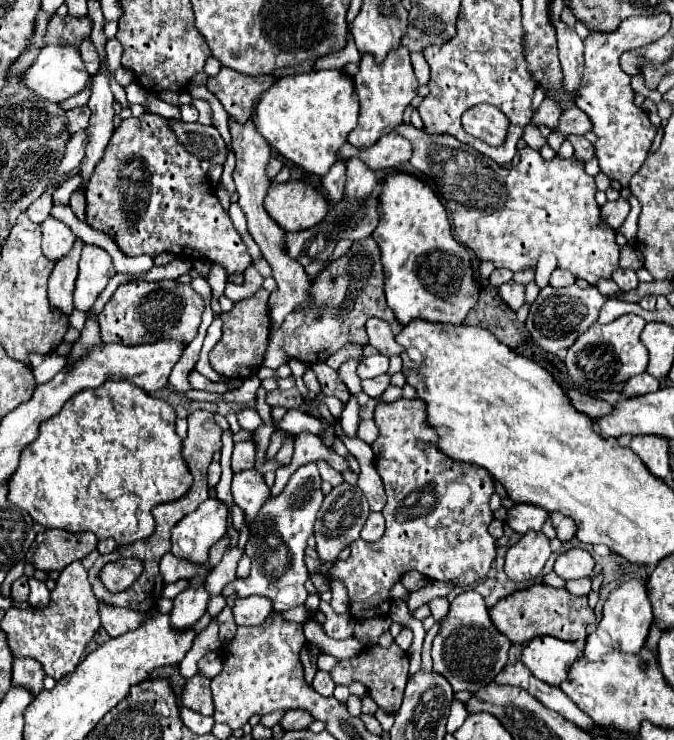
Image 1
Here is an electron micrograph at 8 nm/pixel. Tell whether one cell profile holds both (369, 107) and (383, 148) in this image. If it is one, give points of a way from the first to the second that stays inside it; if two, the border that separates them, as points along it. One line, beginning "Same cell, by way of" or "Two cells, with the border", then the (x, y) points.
Two cells, with the border (347, 142), (354, 145), (355, 148), (368, 148), (374, 145), (380, 137), (386, 136), (394, 130)

